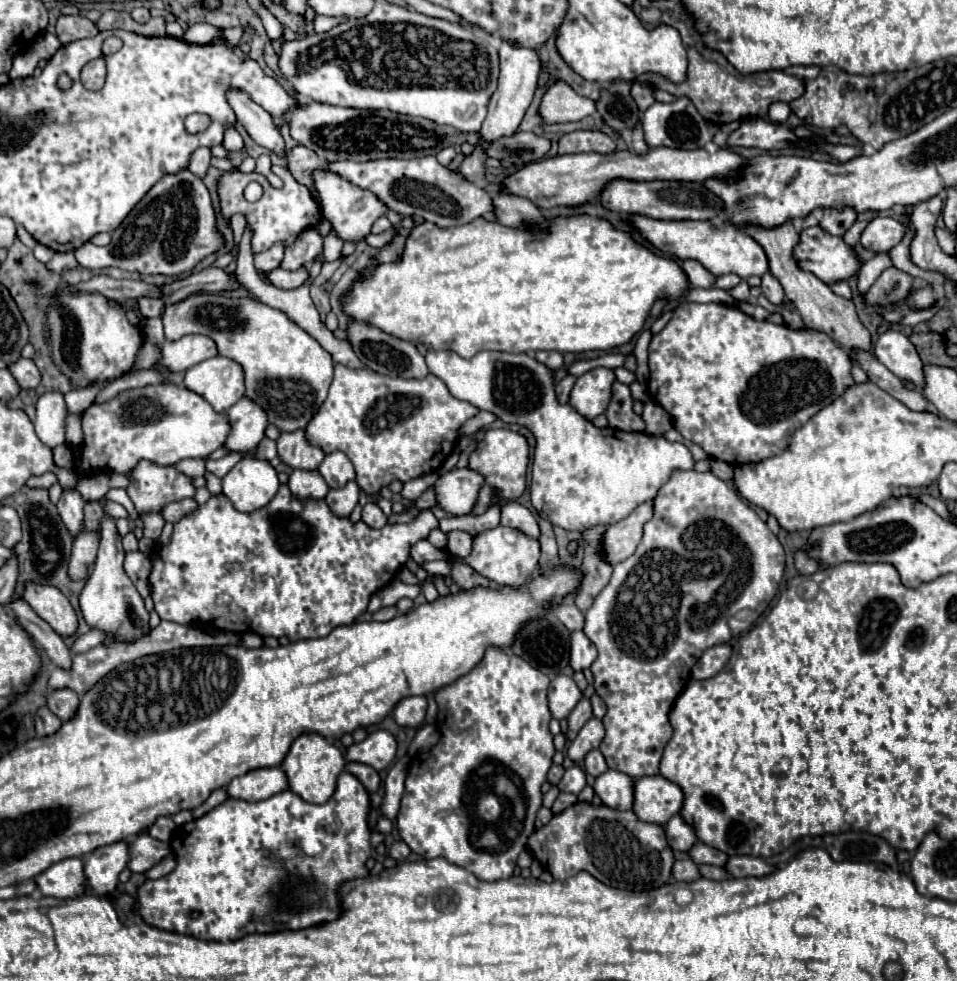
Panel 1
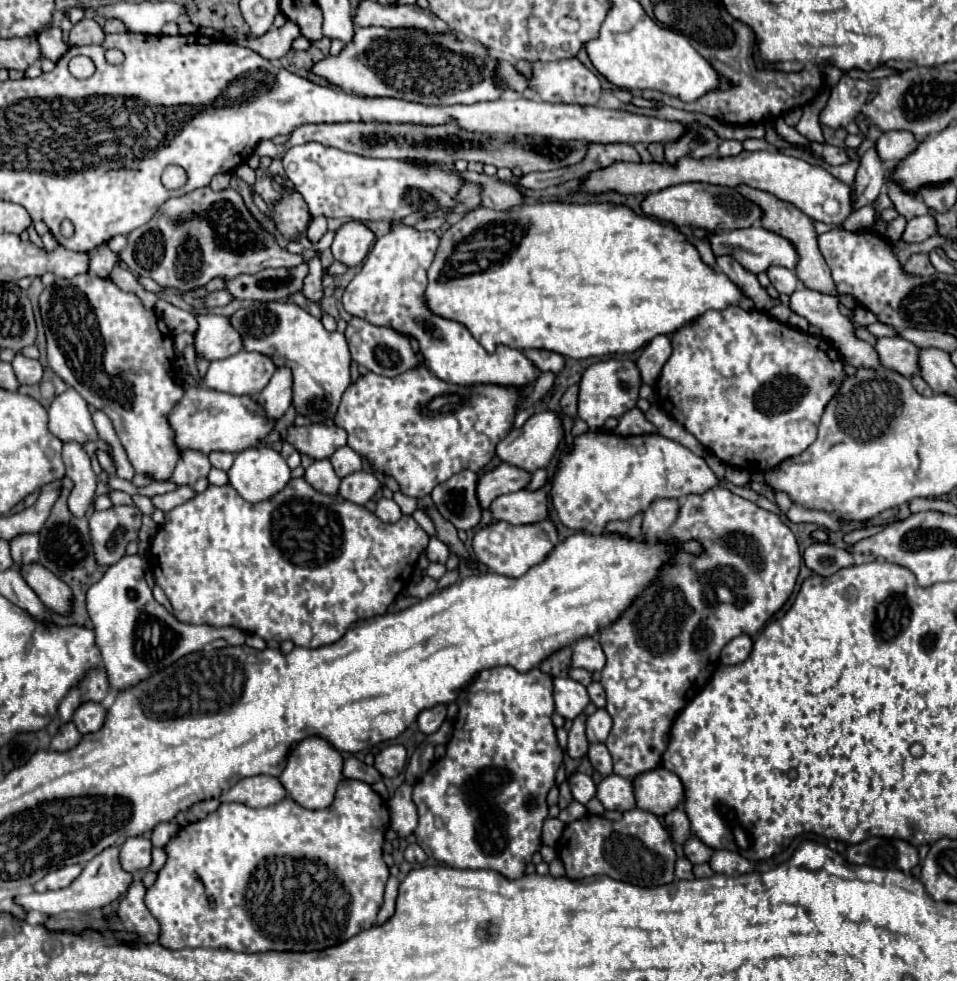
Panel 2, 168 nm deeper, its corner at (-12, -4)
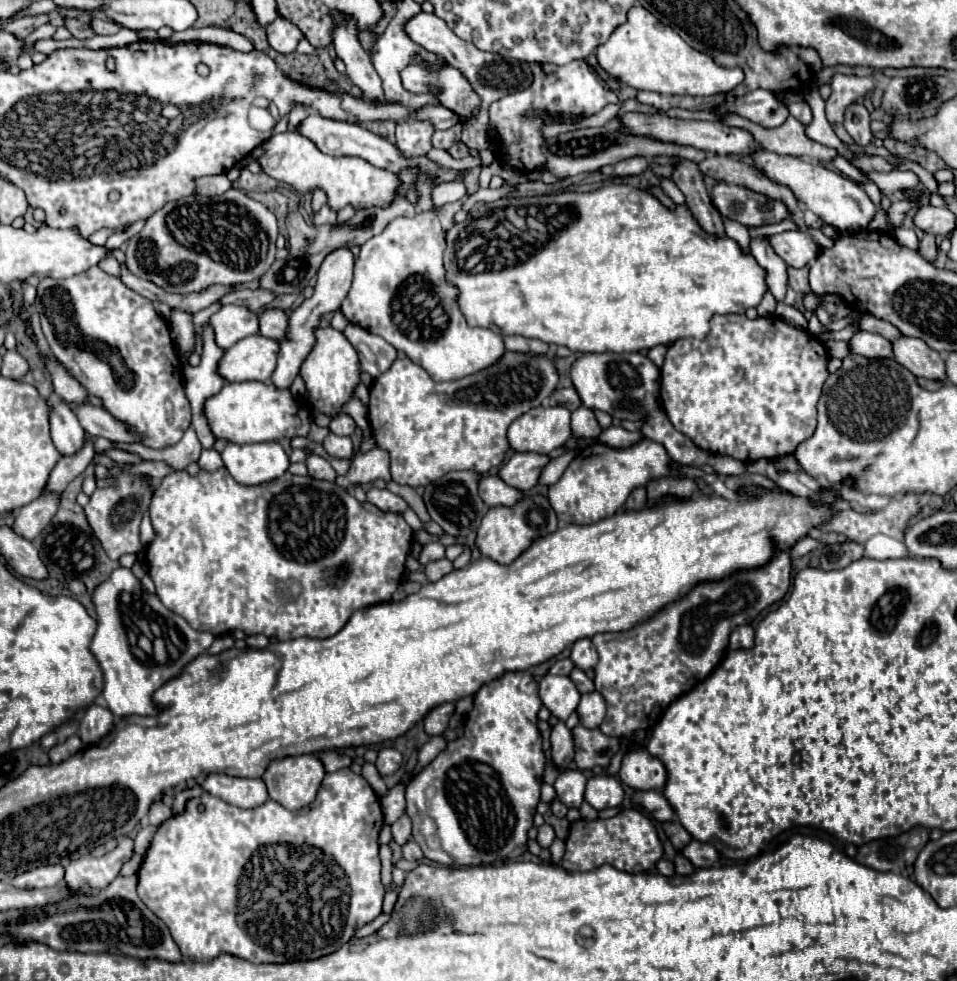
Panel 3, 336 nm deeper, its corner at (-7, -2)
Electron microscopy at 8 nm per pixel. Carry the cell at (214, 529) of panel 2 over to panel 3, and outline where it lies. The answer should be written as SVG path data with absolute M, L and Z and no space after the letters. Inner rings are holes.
M220 468L216 472L200 470L198 476L190 476L186 470L172 472L166 478L162 478L160 484L154 488L154 496L150 502L150 518L156 538L146 546L146 564L148 564L148 574L156 584L156 596L168 610L182 616L194 630L214 632L214 636L228 634L232 630L242 630L246 636L264 634L280 642L302 636L330 638L344 628L344 624L356 610L380 602L390 602L392 594L396 592L402 580L404 562L412 546L412 530L400 514L382 512L374 508L374 504L362 504L348 490L340 488L336 482L322 482L310 476L294 476L290 472L260 486L242 486L234 482L234 478L226 472L226 468Z

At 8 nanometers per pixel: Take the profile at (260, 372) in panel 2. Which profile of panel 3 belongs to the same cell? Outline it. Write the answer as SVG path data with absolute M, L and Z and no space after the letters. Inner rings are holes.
M258 334L246 336L224 352L216 372L226 382L268 382L276 368L278 348L278 342L270 338Z

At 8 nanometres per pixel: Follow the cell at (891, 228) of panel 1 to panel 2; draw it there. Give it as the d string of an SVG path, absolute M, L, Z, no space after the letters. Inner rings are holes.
M925 214L925 216L917 216L907 222L903 240L905 242L923 242L935 234L937 234L937 220L933 214Z

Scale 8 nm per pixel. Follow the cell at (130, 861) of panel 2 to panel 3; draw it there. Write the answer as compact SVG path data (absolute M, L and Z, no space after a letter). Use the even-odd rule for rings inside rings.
M122 836L118 846L104 854L102 858L84 856L82 860L74 860L66 866L64 882L68 888L78 890L82 886L90 886L96 890L106 888L120 872L120 868L134 856L134 840L130 836Z

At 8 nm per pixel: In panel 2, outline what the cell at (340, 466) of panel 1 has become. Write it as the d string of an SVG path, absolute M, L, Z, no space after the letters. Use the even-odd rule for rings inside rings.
M341 446L339 450L335 450L335 454L329 460L339 478L345 478L347 474L361 470L361 456L349 446Z

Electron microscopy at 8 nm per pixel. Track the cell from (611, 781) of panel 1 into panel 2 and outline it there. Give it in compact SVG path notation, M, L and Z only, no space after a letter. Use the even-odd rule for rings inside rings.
M611 774L605 776L599 786L597 786L597 798L607 810L631 810L635 808L635 794L633 794L633 784L631 780Z

